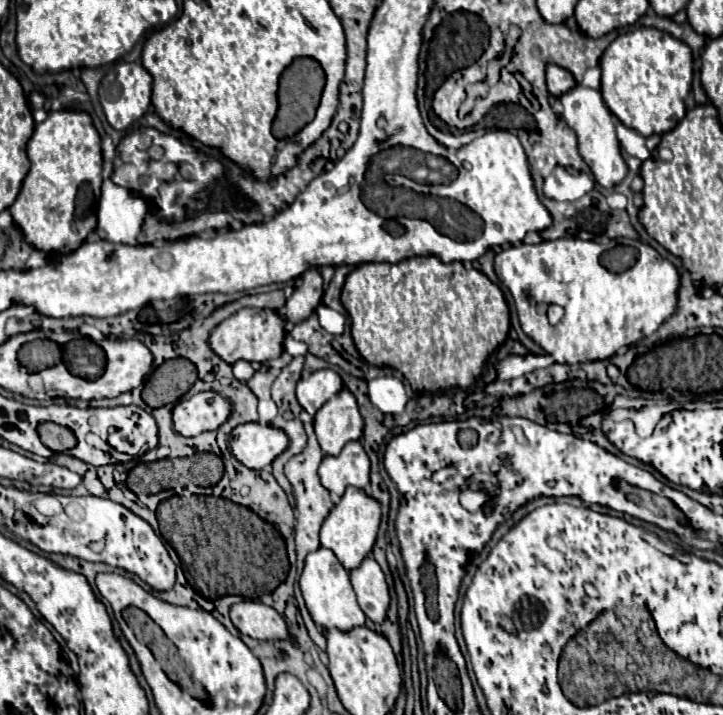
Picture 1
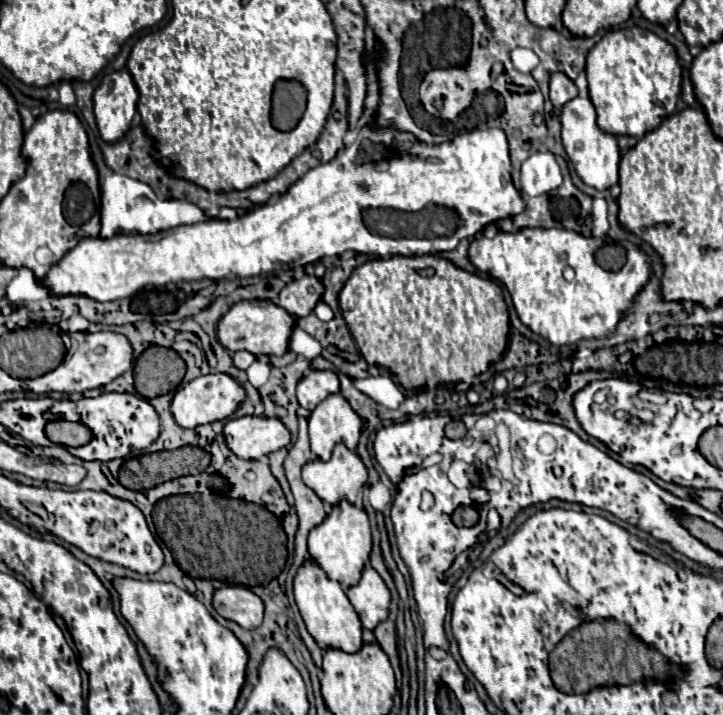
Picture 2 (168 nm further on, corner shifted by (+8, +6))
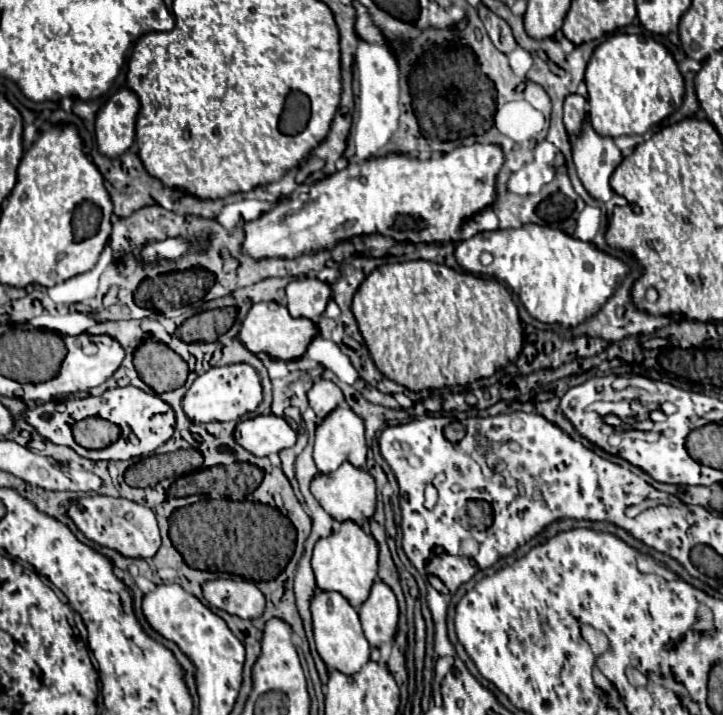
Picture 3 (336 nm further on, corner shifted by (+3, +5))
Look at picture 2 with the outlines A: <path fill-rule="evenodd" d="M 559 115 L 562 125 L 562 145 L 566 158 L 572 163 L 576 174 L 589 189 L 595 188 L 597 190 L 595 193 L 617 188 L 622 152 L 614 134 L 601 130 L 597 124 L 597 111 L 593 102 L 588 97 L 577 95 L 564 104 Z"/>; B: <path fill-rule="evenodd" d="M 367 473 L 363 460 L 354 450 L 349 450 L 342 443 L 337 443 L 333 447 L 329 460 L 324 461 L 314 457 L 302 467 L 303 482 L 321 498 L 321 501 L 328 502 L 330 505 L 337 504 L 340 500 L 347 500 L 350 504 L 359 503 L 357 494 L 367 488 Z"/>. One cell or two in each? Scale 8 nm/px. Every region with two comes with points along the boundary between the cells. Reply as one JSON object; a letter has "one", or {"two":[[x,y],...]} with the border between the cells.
{"A":"one","B":"one"}

